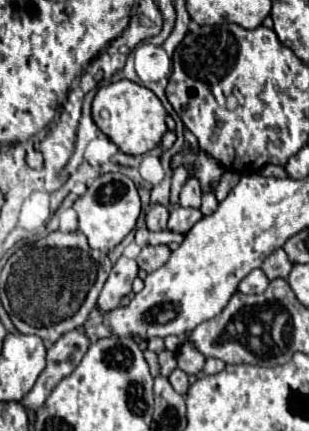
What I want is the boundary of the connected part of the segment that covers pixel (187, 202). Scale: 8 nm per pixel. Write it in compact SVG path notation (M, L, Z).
M189 178L179 194L179 204L181 206L193 206L199 208L201 206L201 186L197 178Z

